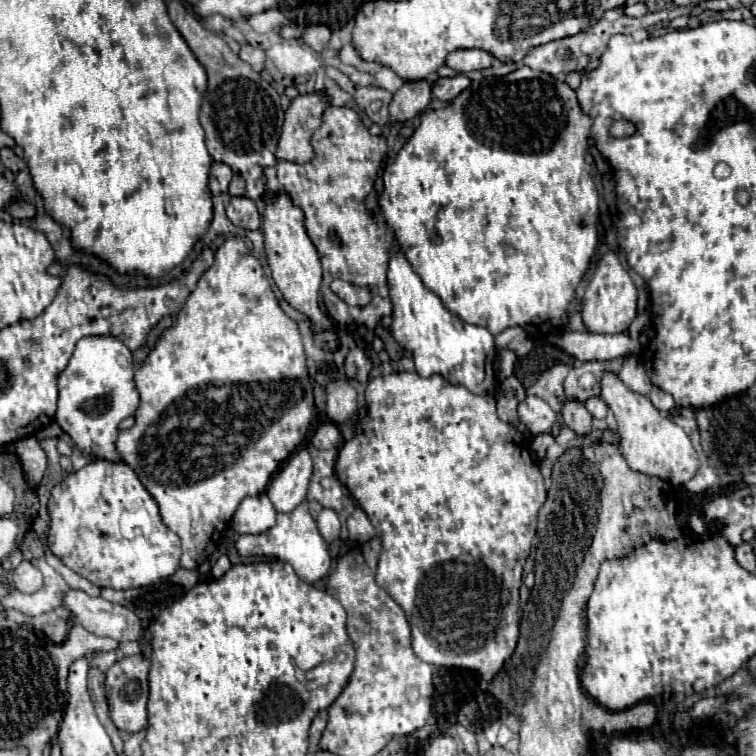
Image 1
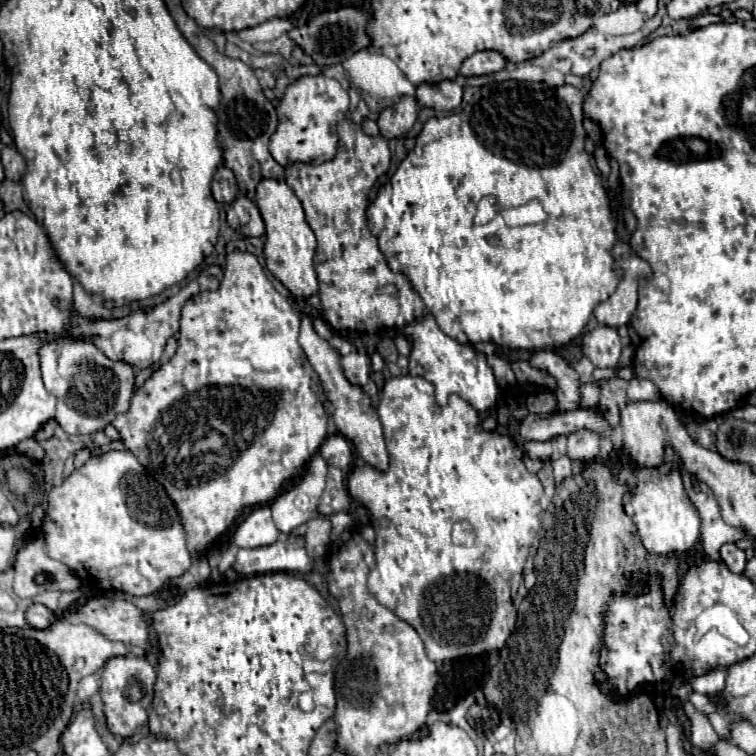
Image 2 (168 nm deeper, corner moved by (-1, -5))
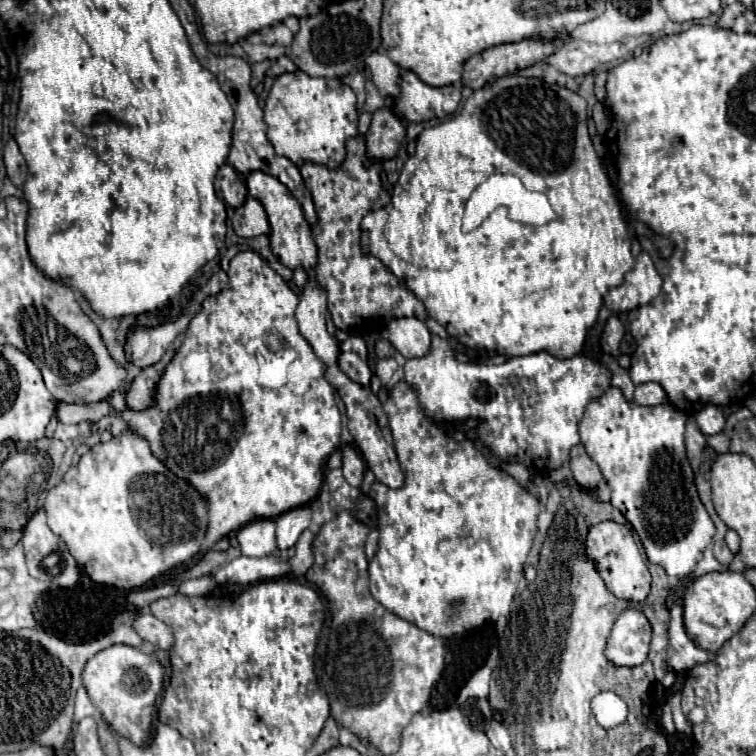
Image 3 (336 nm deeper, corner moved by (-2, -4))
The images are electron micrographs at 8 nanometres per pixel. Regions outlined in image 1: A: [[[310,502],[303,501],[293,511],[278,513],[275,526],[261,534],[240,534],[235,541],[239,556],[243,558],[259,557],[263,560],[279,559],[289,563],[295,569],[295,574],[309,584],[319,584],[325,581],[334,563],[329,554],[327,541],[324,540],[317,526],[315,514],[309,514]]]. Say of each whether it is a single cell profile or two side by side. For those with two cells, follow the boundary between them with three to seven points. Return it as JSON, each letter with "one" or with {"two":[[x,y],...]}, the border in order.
{"A":"one"}

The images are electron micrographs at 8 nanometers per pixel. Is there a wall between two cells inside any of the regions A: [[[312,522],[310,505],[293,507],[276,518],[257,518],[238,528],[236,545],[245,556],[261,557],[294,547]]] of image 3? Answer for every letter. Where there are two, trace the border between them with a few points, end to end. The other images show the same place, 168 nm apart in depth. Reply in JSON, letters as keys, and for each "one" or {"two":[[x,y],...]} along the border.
{"A":{"two":[[274,519],[275,541],[278,549]]}}

